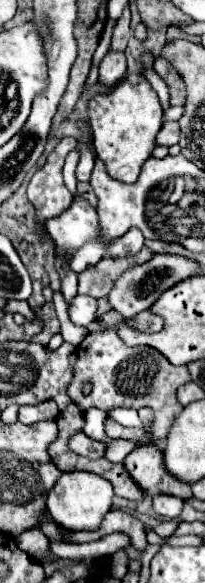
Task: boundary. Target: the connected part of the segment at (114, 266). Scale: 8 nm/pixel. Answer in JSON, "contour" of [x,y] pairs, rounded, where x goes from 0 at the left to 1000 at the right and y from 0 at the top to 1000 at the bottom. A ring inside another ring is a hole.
{"contour":[[[693,425],[663,439],[595,439],[595,443],[556,443],[556,439],[517,439],[498,443],[468,456],[420,460],[390,473],[380,473],[380,504],[429,504],[449,511],[507,511],[566,473],[585,473],[605,463],[673,456],[712,446],[732,446],[751,436],[722,425]]]}

